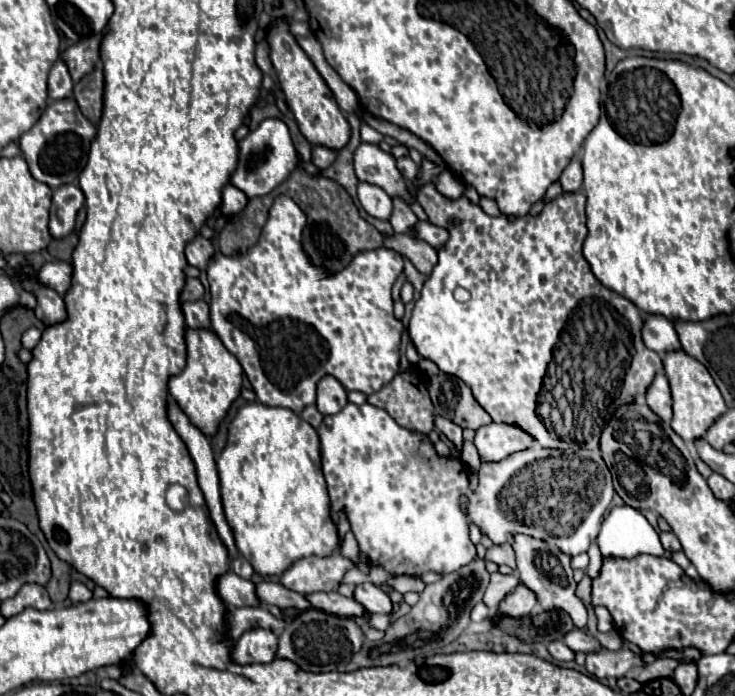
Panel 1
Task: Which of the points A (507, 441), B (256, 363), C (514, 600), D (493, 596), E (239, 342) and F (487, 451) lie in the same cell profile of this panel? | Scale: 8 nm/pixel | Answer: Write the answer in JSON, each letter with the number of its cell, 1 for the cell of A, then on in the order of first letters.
{"A":1,"B":2,"C":3,"D":4,"E":2,"F":1}

